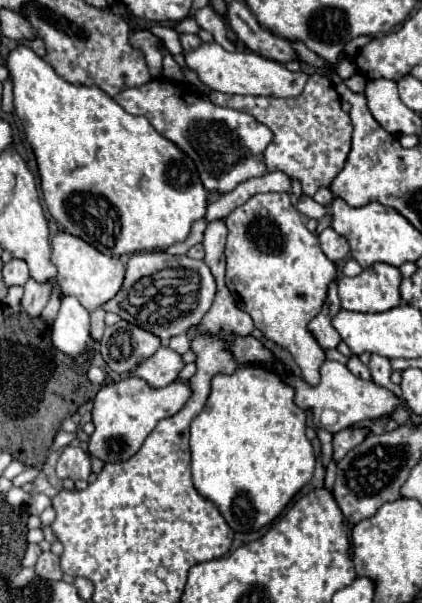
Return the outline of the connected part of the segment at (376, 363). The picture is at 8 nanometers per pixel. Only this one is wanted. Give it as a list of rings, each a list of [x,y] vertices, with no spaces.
[[[371,355],[371,361],[369,361],[369,369],[371,369],[371,375],[373,375],[373,381],[381,387],[387,387],[391,389],[395,395],[401,395],[401,389],[399,385],[393,385],[391,383],[391,367],[389,367],[389,359],[387,357],[381,357],[381,355]]]

